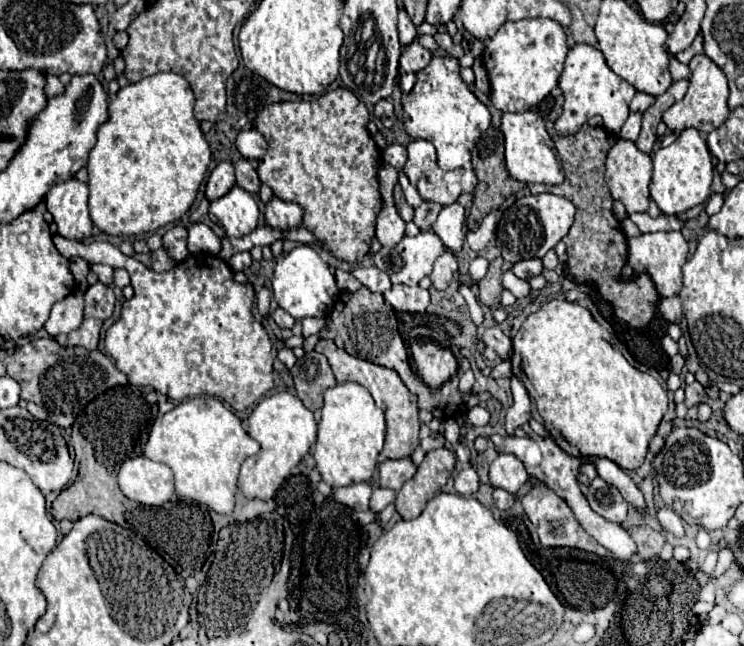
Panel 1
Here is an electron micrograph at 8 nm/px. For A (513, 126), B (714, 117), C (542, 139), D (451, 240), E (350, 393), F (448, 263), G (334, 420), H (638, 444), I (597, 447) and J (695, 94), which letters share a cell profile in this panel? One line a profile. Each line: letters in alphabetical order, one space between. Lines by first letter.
A C
B J
D
E G
F
H I

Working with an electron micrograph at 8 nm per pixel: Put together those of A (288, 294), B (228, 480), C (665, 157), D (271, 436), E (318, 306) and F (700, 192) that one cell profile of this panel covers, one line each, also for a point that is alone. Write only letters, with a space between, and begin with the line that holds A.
A E
B
C F
D

